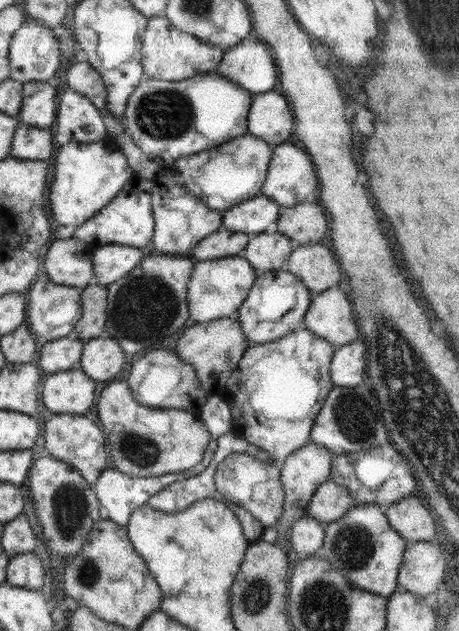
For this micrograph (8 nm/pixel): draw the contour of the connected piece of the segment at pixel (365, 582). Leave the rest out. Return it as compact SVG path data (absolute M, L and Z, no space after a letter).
M359 504L333 522L321 524L325 540L319 553L331 566L341 572L357 588L388 598L399 590L398 572L403 563L407 541L395 532L377 504Z

